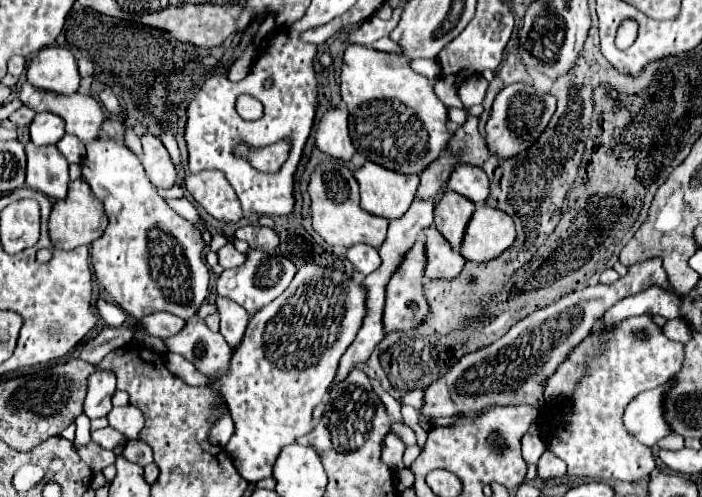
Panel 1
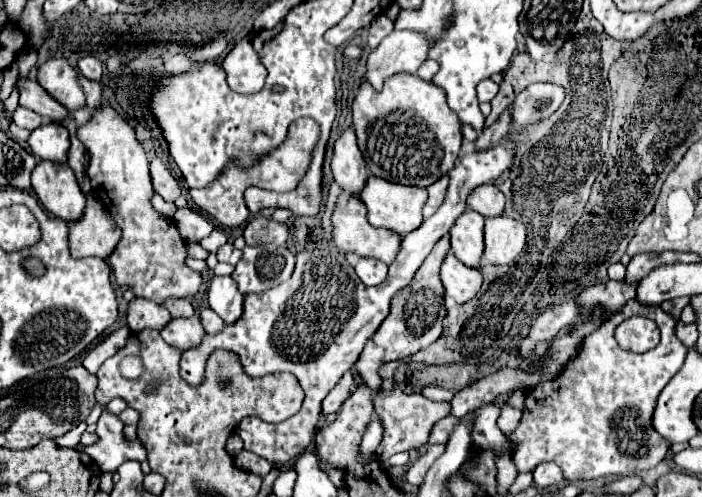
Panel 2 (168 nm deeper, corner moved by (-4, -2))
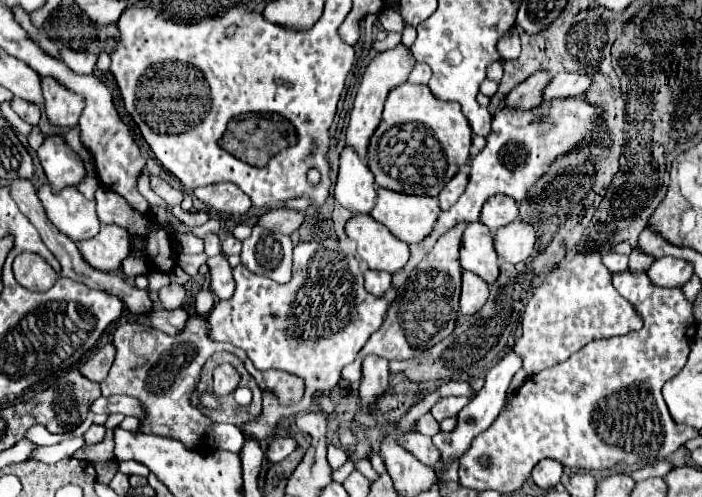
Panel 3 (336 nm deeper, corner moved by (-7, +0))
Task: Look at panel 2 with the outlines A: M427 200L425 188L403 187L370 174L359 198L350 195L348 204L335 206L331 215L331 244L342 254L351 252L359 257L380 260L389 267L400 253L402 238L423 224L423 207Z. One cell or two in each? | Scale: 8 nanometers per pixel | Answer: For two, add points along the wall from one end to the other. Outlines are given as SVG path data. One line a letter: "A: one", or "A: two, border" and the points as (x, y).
A: two, border (358, 198), (366, 208), (366, 218), (371, 223), (376, 227), (385, 227), (403, 236)

